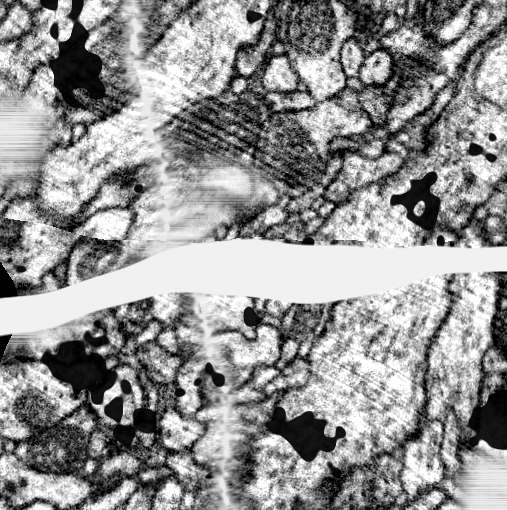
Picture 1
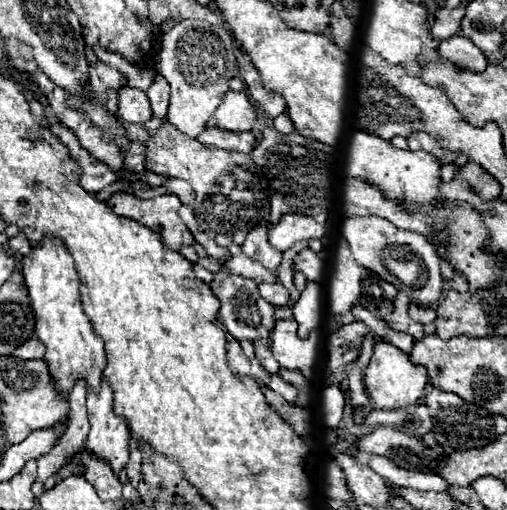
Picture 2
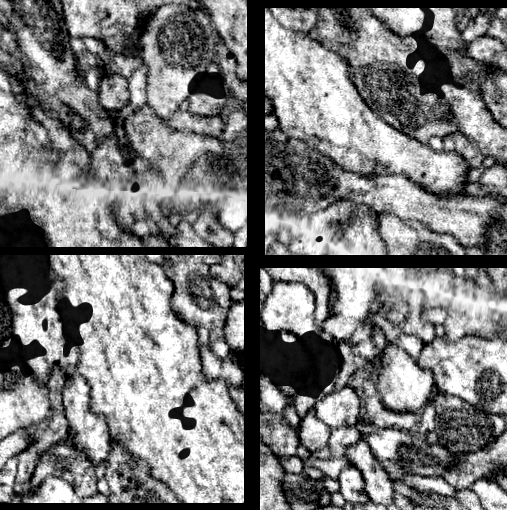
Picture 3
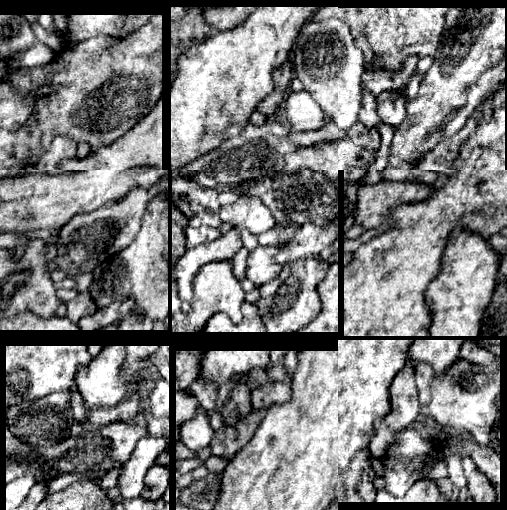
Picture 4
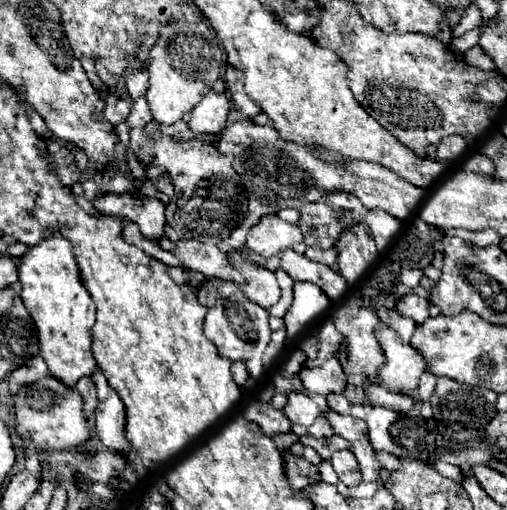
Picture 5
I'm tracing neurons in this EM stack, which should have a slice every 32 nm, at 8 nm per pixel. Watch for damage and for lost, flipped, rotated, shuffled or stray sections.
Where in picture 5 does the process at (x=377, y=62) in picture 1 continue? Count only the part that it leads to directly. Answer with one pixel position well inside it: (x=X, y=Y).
(x=116, y=109)

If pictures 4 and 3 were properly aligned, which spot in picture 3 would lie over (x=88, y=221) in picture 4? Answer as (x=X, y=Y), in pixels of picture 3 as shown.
(x=435, y=241)

